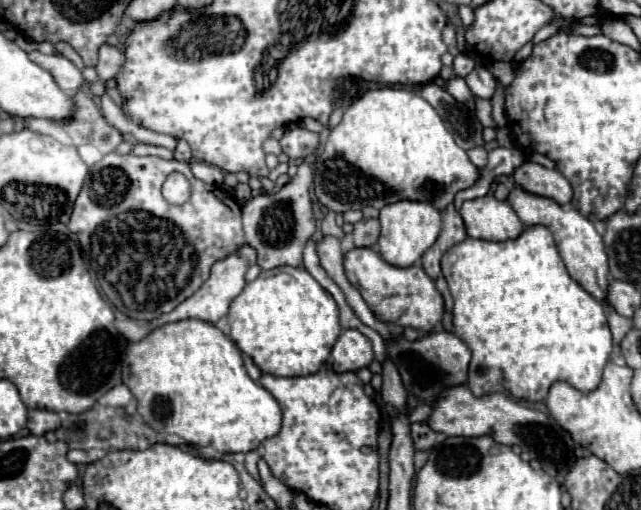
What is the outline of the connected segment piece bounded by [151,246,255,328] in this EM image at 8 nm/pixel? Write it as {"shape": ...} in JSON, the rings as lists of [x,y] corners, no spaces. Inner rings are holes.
{"shape":[[[243,246],[237,254],[215,262],[213,268],[211,268],[209,280],[191,298],[181,302],[173,312],[169,312],[169,314],[157,318],[155,322],[151,322],[151,328],[161,326],[165,322],[177,322],[177,320],[187,320],[187,318],[199,318],[199,320],[205,320],[205,322],[217,322],[219,318],[227,316],[227,310],[229,310],[231,302],[241,294],[241,290],[245,286],[245,272],[247,272],[249,264],[253,264],[253,262],[255,262],[255,250],[251,246]]]}

